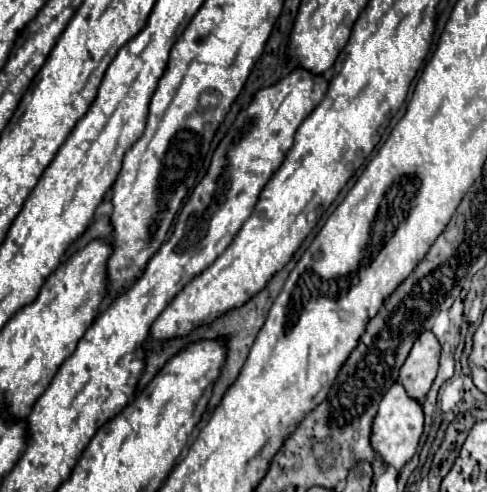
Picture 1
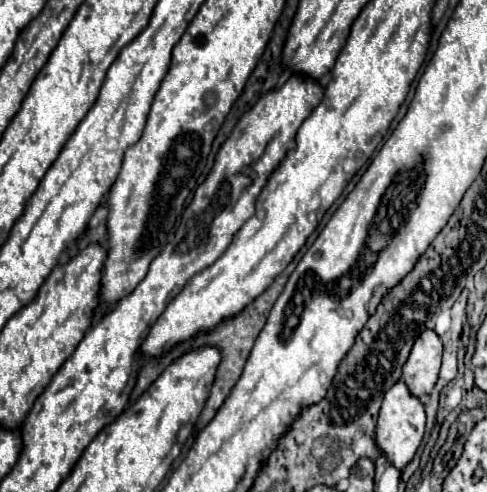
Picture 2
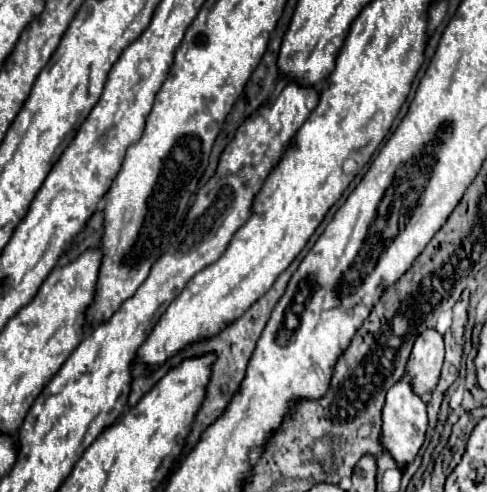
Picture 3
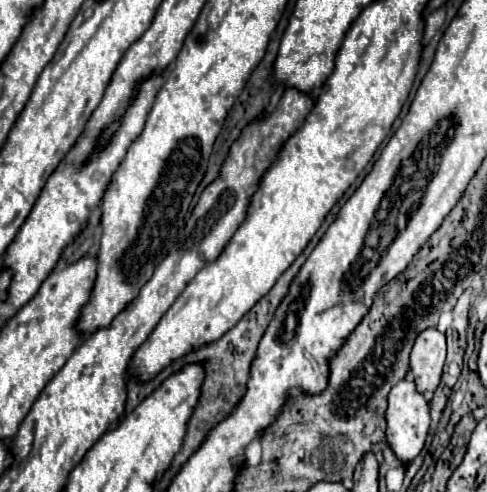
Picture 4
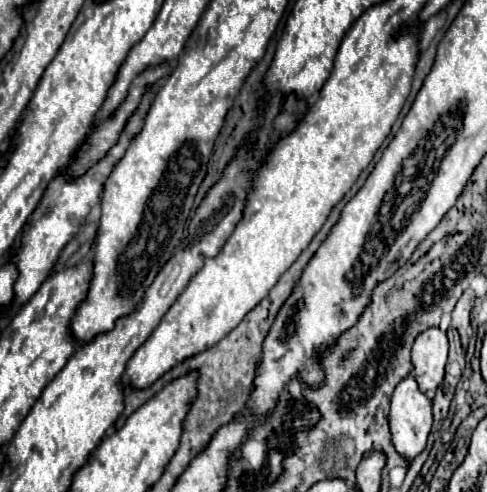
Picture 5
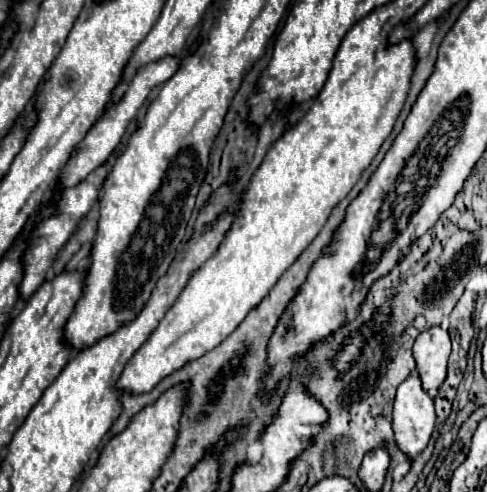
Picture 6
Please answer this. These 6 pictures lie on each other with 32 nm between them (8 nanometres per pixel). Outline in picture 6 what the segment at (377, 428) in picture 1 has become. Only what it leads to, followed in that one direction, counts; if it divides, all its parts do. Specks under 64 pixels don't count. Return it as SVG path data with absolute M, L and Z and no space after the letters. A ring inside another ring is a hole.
M416 372L398 386L392 414L398 448L410 458L416 458L428 446L436 426L434 398L424 392Z

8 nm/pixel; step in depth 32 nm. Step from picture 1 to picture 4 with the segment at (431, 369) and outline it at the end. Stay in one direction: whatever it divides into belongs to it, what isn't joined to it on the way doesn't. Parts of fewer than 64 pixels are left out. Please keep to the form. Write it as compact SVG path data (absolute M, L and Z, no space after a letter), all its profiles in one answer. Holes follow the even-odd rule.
M436 328L420 332L410 356L410 374L414 376L418 392L424 394L428 400L432 398L434 390L442 380L444 362L446 362L446 336Z

